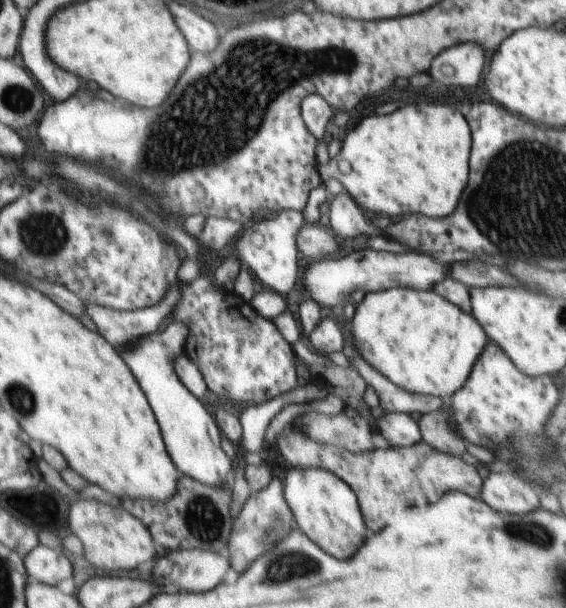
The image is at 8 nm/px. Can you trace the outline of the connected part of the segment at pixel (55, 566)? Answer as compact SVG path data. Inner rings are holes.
M38 546L24 556L23 562L29 579L55 587L61 580L73 577L73 569L63 552Z

